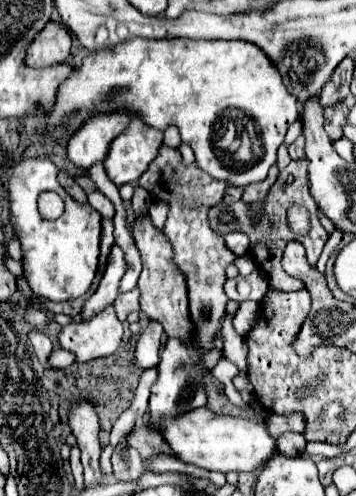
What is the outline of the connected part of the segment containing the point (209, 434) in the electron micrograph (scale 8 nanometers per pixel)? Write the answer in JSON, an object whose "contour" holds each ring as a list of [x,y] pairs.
{"contour":[[[206,407],[192,409],[184,415],[176,417],[152,417],[150,413],[144,415],[142,425],[148,425],[154,429],[174,451],[174,455],[184,461],[198,465],[208,471],[220,471],[220,473],[258,473],[270,457],[278,455],[276,451],[276,441],[268,435],[266,427],[250,419],[248,415],[244,417],[230,417],[230,415],[220,415],[214,413]]]}

